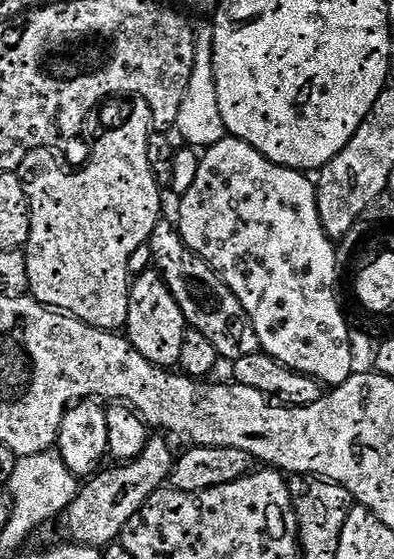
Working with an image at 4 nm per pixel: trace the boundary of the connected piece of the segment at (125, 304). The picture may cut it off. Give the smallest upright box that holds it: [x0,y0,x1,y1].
[20,98,162,332]

